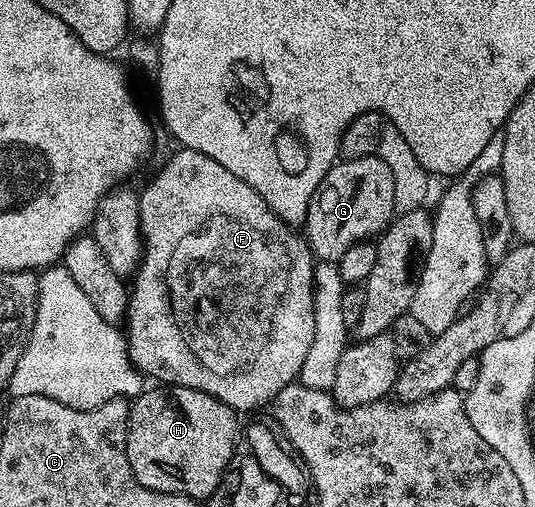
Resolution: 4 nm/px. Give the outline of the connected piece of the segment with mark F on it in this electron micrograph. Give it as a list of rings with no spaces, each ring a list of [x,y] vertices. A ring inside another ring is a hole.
[[[176,149],[176,154],[156,172],[151,178],[151,183],[144,190],[138,191],[139,196],[139,231],[143,233],[143,256],[139,259],[139,265],[133,275],[133,281],[129,286],[129,297],[127,299],[127,317],[125,319],[125,337],[127,339],[127,355],[131,357],[131,363],[140,374],[148,379],[156,378],[156,383],[163,386],[184,386],[185,388],[193,388],[205,392],[209,396],[213,396],[217,400],[221,400],[225,404],[229,404],[237,412],[243,410],[255,410],[258,406],[266,407],[277,396],[277,392],[281,392],[281,388],[285,388],[290,382],[296,381],[301,372],[301,364],[305,362],[305,356],[309,354],[309,344],[313,344],[313,296],[315,295],[315,281],[313,280],[313,272],[315,271],[316,259],[313,257],[311,248],[307,244],[307,239],[298,229],[292,228],[287,223],[281,221],[273,211],[269,208],[269,204],[265,204],[265,200],[261,200],[261,196],[257,196],[257,192],[253,192],[253,188],[249,188],[249,184],[245,184],[245,180],[237,180],[237,176],[233,176],[233,172],[229,172],[229,168],[221,168],[221,164],[217,164],[217,160],[209,160],[209,156],[205,156],[205,152],[200,150]]]

